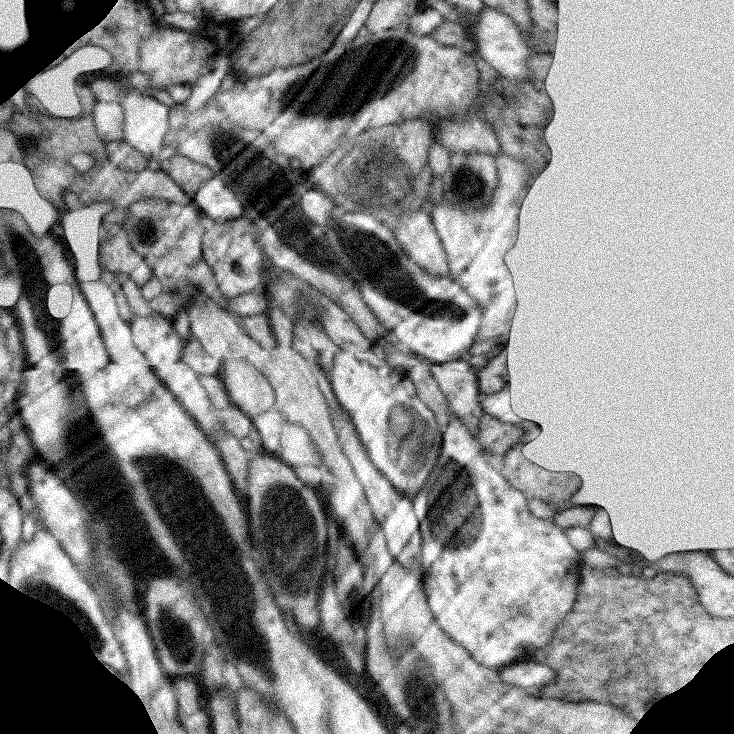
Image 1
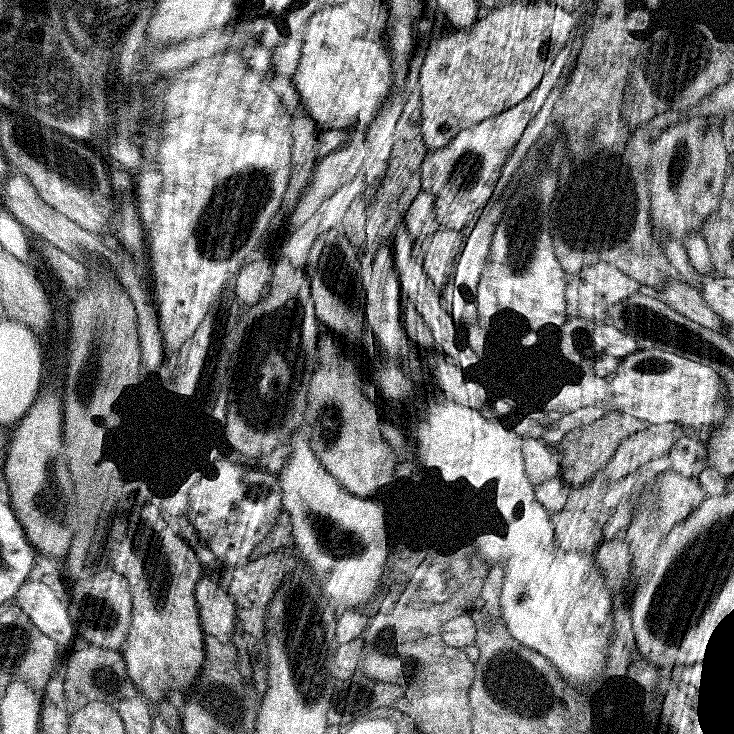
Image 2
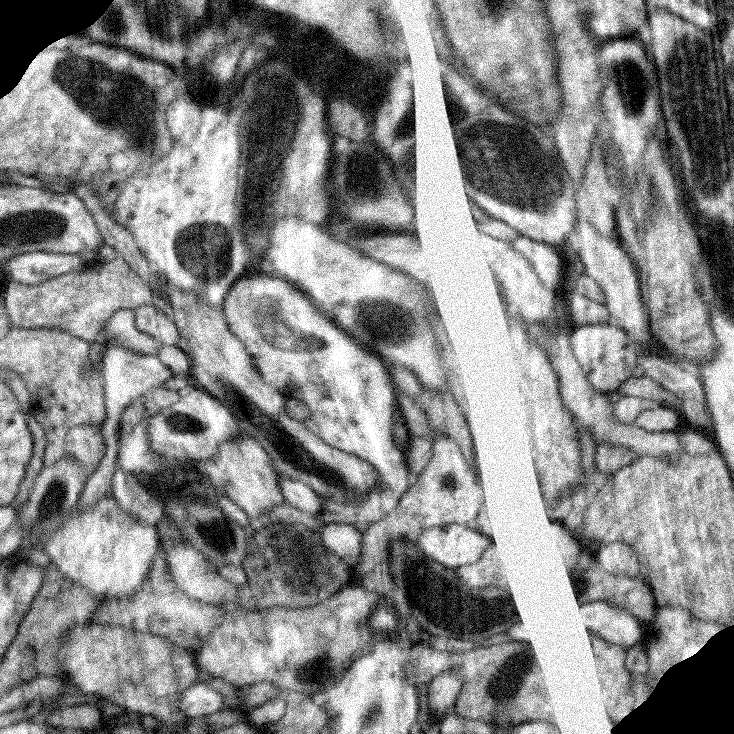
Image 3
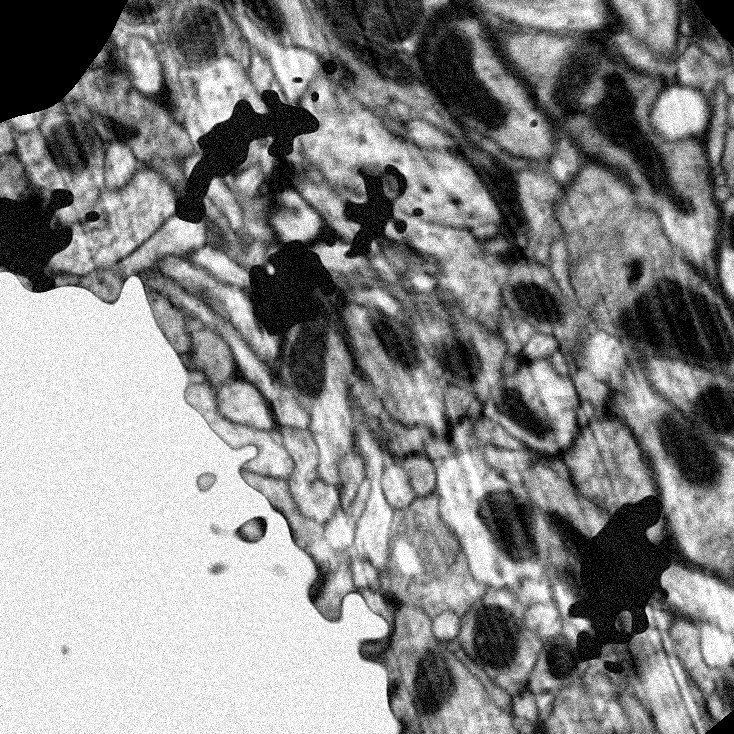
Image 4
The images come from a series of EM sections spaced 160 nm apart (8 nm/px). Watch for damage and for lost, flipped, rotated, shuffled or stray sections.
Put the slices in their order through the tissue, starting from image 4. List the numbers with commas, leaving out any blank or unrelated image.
4, 2, 3, 1

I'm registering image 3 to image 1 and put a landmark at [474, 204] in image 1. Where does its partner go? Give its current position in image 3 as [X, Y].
[210, 544]

